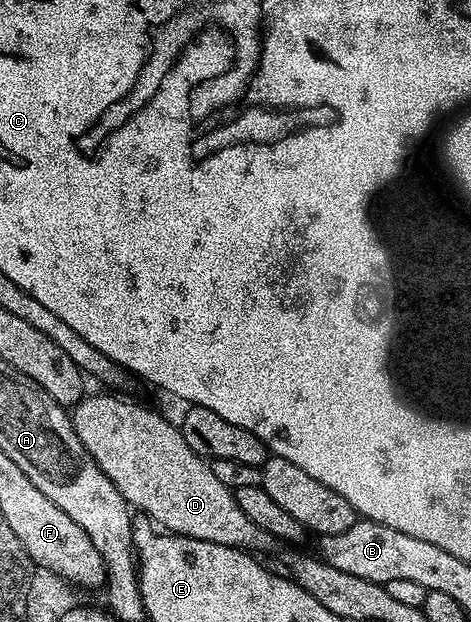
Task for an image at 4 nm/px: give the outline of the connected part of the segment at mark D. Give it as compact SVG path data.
M91 393L77 402L72 407L70 422L74 426L76 436L80 436L80 444L84 444L92 460L96 460L100 472L104 472L104 476L108 476L116 484L117 490L124 496L128 506L146 514L155 525L165 531L184 535L186 538L208 540L209 543L224 544L225 547L236 547L258 554L276 546L276 540L269 532L261 529L241 511L233 489L217 479L210 462L192 452L192 448L188 448L188 440L184 440L181 429L175 423L173 426L168 419L161 418L154 411L117 398L114 395L117 393L102 393L106 394Z

